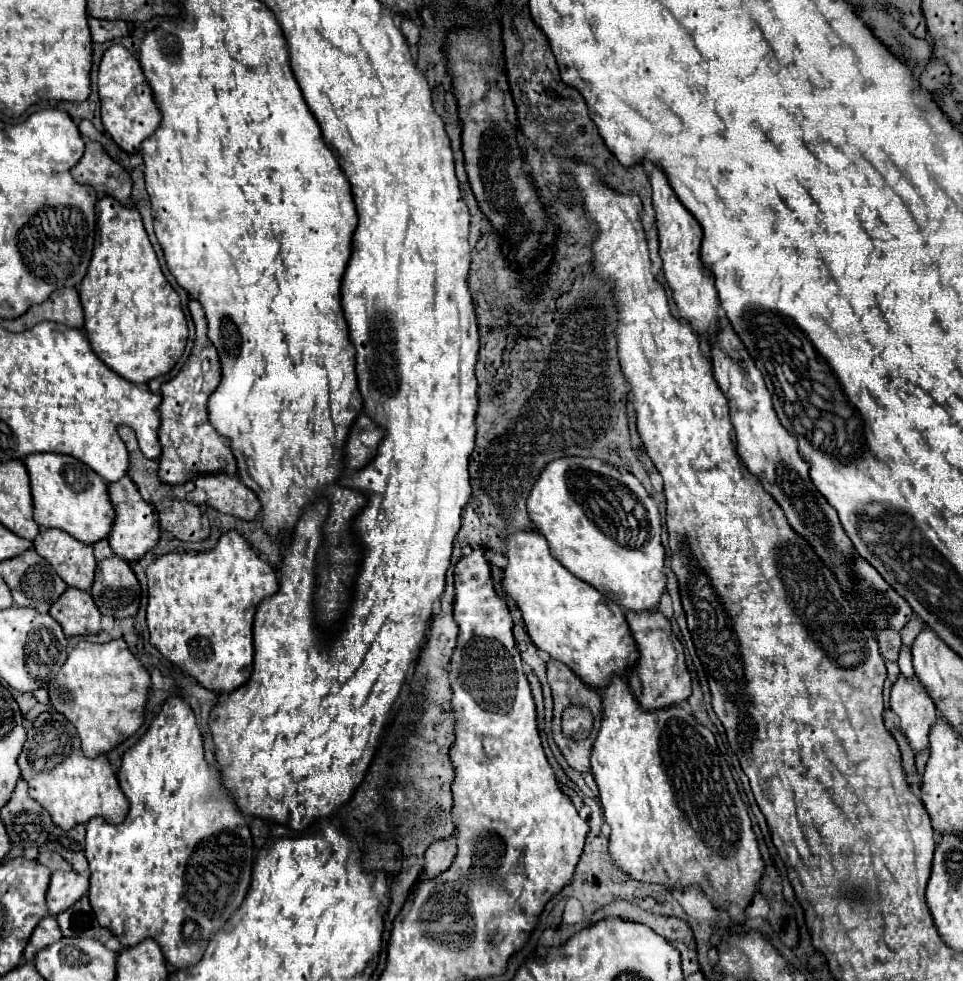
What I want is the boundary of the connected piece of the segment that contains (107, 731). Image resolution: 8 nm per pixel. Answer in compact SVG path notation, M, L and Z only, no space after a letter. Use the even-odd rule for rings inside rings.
M82 640L72 648L48 690L54 710L76 726L84 754L96 758L98 754L108 754L142 726L150 686L148 670L128 650L124 640L110 640L106 644Z

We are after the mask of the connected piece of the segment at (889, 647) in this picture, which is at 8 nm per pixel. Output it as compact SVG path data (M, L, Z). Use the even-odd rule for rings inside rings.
M884 630L884 632L880 632L876 638L878 638L880 654L884 656L884 660L896 662L896 658L898 658L898 650L900 650L900 646L902 646L902 642L900 642L900 634L898 634L896 630Z

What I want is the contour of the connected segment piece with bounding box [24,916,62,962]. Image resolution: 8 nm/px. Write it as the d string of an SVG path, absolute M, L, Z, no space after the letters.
M52 916L44 918L44 920L36 926L36 930L34 930L34 934L32 934L32 938L30 938L30 942L28 942L26 950L24 950L24 960L26 960L26 962L32 962L34 956L36 956L40 950L44 950L46 946L50 946L52 942L58 942L60 938L62 938L62 934L60 934L60 928L56 926L56 920L54 920Z

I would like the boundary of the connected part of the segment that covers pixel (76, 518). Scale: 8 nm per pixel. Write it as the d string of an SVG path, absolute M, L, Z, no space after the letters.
M54 452L32 454L24 460L30 474L34 520L42 528L58 528L82 544L96 544L108 538L114 524L114 506L108 496L106 480L72 456Z

